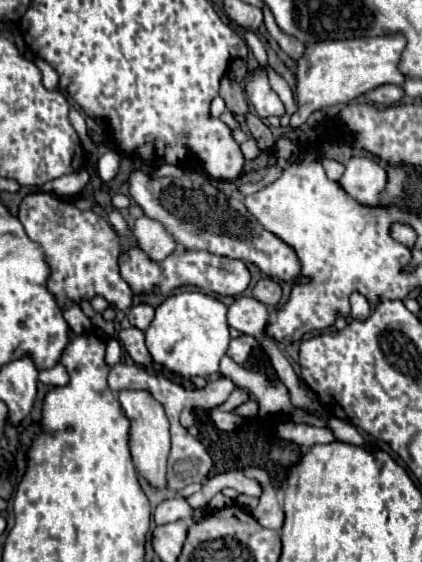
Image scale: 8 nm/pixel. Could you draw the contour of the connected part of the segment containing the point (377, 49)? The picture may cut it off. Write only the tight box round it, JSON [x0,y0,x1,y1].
[291,35,405,127]

